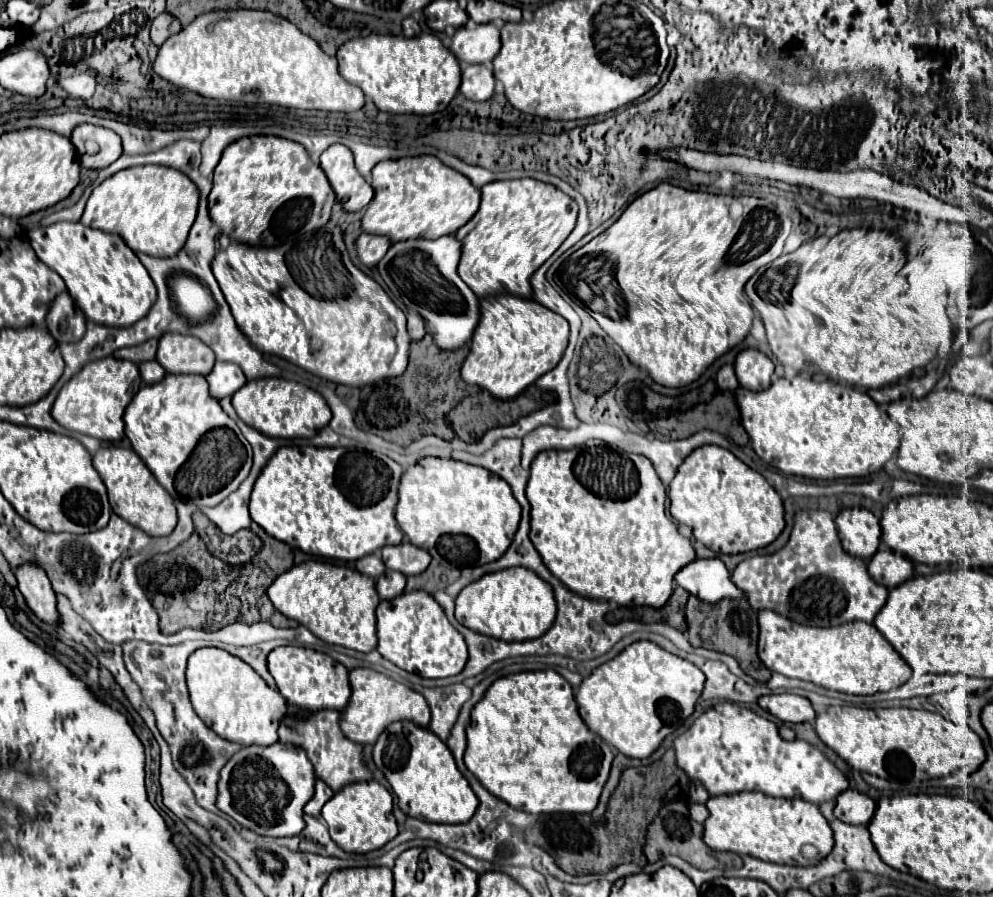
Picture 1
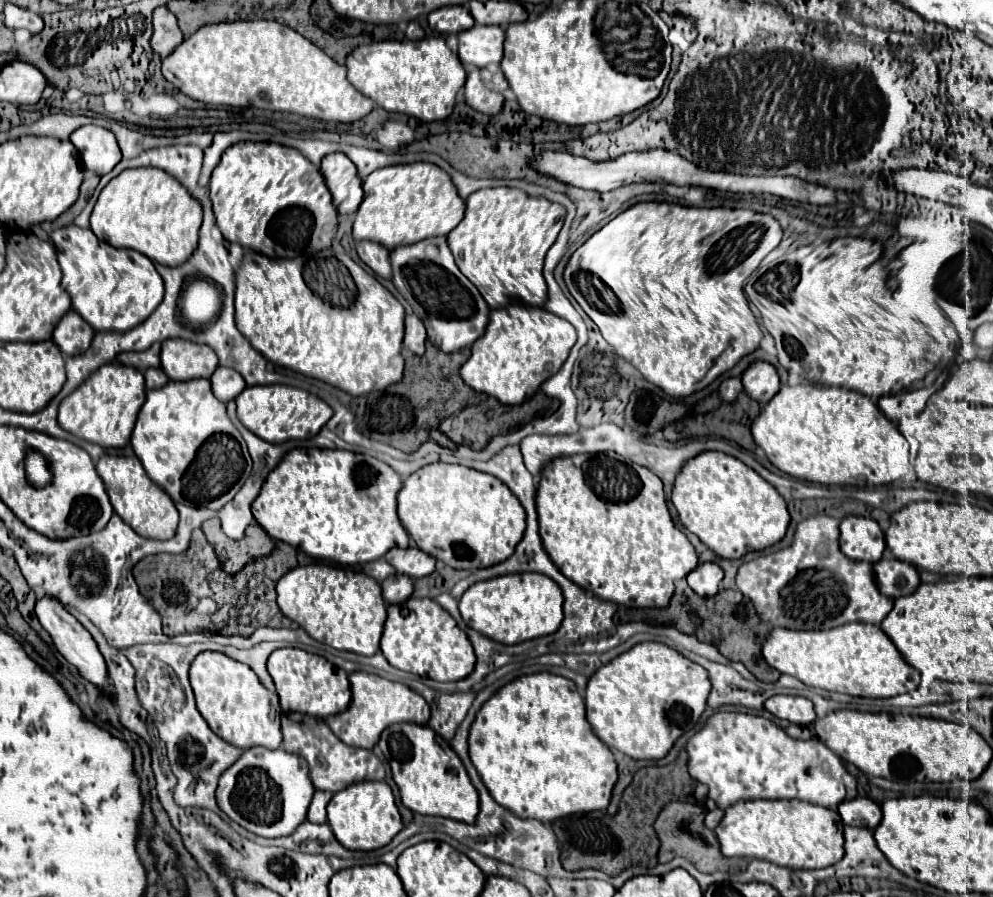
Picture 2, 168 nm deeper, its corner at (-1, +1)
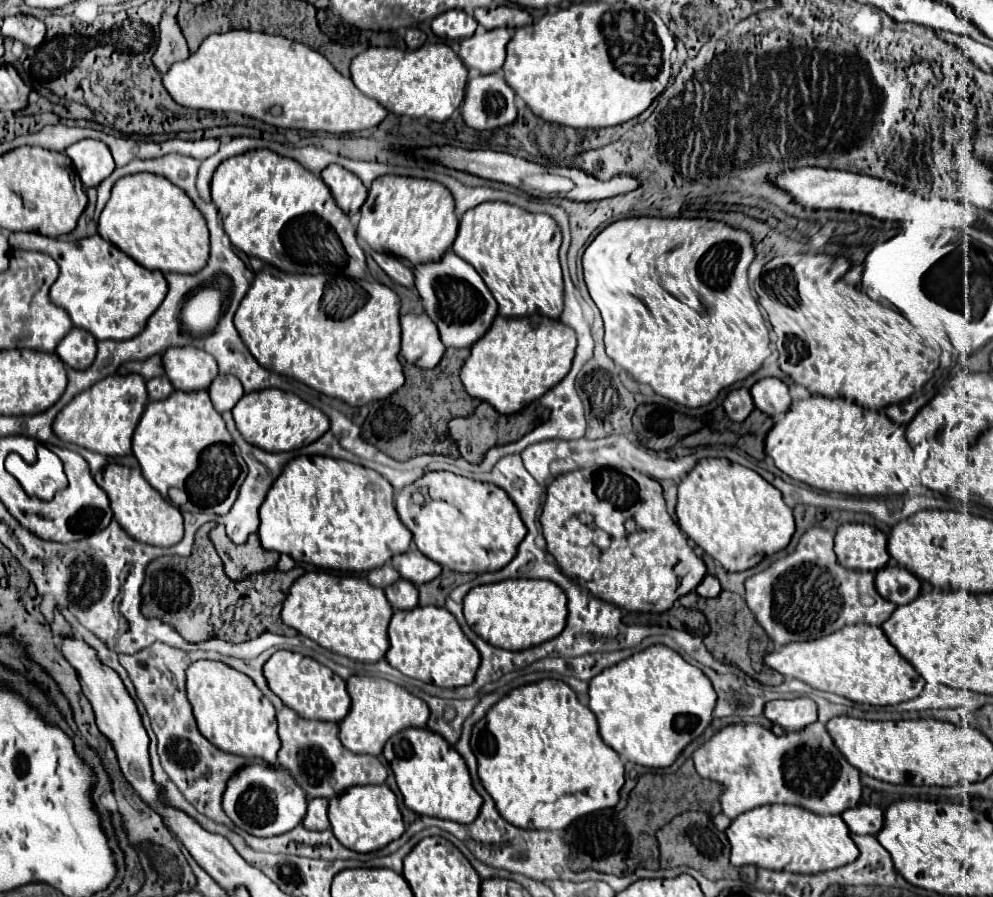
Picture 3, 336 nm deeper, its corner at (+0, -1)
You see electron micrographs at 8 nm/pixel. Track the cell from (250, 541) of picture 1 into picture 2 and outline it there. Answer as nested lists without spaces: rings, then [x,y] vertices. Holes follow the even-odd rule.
[[[211,519],[203,525],[203,531],[207,535],[207,541],[213,545],[225,573],[237,573],[241,567],[245,567],[249,561],[269,555],[273,549],[273,539],[267,537],[267,533],[257,525],[249,525],[245,529],[245,535],[241,541],[233,541],[225,537],[219,529],[217,519]]]

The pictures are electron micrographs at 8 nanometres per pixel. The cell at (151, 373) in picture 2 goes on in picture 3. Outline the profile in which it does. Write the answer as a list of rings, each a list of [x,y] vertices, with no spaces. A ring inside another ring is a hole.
[[[156,377],[156,379],[150,379],[148,383],[148,393],[150,393],[150,401],[160,401],[160,399],[166,399],[174,387],[170,383],[168,377]]]

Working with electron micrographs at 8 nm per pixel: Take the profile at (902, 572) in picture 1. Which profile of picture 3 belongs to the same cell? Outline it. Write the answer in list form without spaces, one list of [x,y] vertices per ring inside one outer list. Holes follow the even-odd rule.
[[[884,567],[876,573],[876,591],[888,601],[904,605],[920,595],[920,579],[902,567]]]

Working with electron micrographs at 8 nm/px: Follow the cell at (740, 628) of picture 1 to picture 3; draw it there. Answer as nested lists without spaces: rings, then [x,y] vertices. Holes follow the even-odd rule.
[[[690,591],[688,595],[684,595],[680,599],[680,603],[684,607],[698,609],[706,615],[708,625],[710,625],[710,635],[704,637],[704,645],[720,663],[728,663],[728,665],[734,665],[734,667],[742,669],[744,673],[748,673],[752,679],[760,681],[762,685],[780,685],[784,681],[784,677],[778,671],[772,671],[770,667],[764,667],[762,659],[768,653],[770,639],[764,633],[764,629],[756,623],[756,619],[754,619],[752,611],[748,609],[744,597],[740,597],[736,593],[730,593],[730,591],[722,591],[714,599],[704,599],[704,597],[698,597],[696,591]]]

